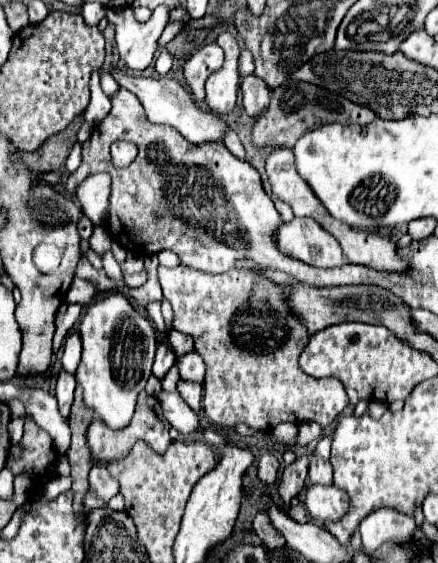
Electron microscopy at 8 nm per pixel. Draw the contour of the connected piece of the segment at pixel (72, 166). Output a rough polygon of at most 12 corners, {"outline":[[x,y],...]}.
{"outline":[[80,143],[72,147],[66,169],[70,173],[78,169],[82,157],[82,145]]}

